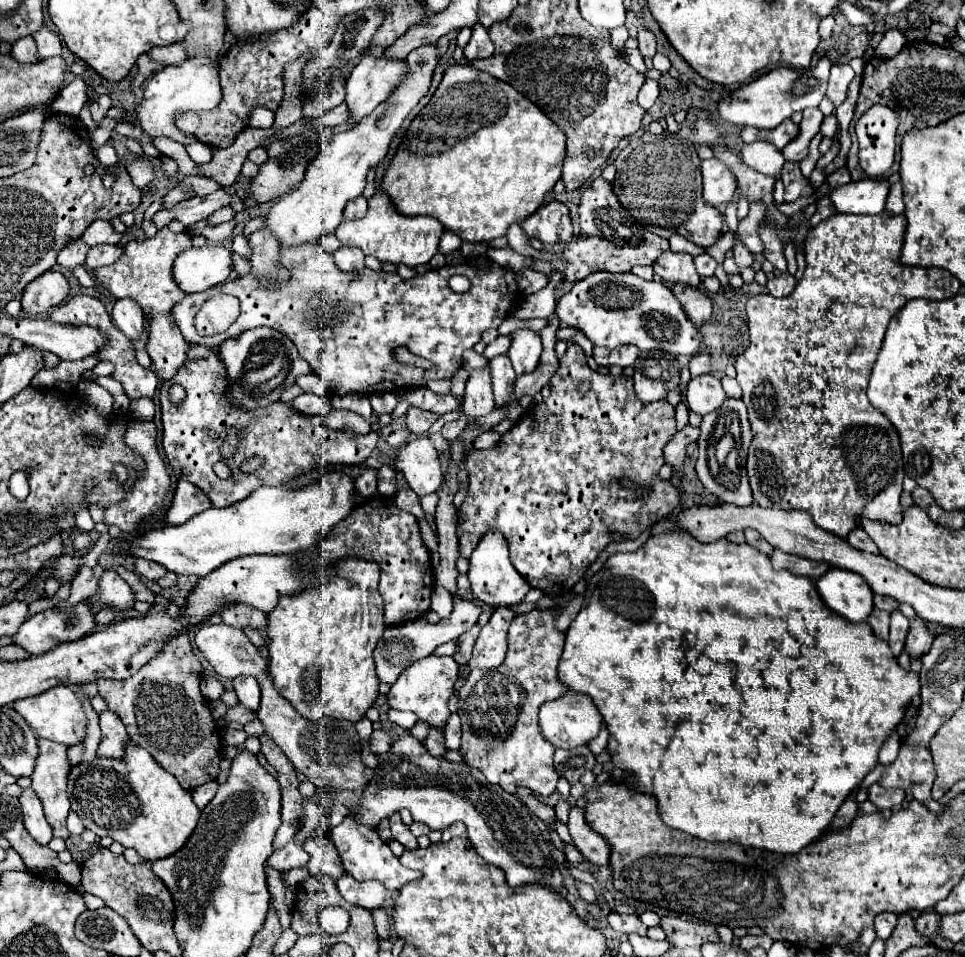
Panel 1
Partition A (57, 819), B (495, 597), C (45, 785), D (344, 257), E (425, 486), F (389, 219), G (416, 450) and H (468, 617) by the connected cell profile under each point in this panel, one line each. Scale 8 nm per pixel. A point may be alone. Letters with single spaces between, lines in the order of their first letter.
A C
B
D
E G
F
H

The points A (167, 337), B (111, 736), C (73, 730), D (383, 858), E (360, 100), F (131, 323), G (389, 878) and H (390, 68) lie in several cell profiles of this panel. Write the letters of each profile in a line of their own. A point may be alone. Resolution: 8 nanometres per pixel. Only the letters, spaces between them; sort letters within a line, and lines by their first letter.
A
B
C
D G
E H
F

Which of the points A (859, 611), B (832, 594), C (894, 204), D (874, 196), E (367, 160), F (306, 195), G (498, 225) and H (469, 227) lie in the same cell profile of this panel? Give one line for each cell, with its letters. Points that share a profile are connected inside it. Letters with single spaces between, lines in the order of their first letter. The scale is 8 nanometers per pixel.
A B
C
D
E F
G H

